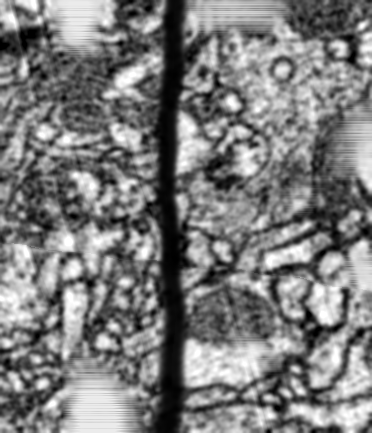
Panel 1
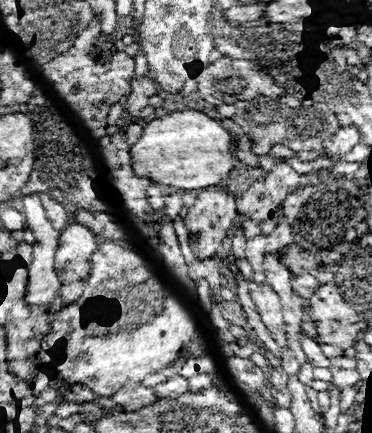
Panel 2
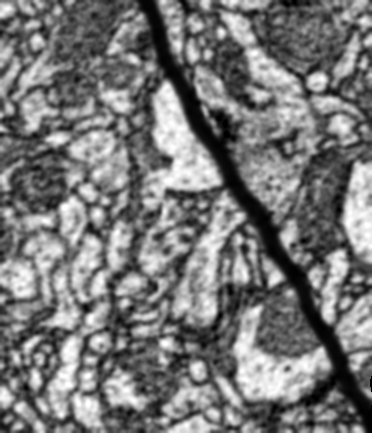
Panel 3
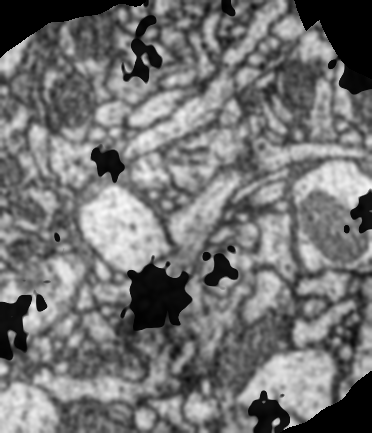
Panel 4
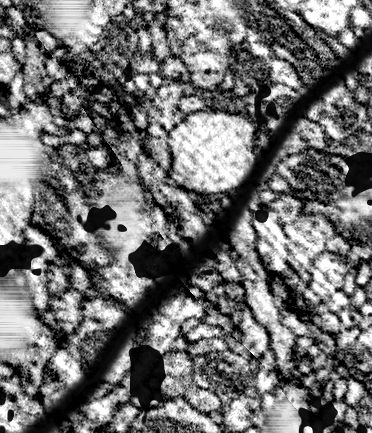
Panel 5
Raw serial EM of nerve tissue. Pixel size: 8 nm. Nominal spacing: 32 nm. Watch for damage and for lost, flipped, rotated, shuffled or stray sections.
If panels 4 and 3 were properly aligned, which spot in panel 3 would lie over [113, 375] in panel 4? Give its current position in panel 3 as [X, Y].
[258, 79]

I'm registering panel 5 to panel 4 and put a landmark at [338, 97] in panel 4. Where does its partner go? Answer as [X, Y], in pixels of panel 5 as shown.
[187, 409]

